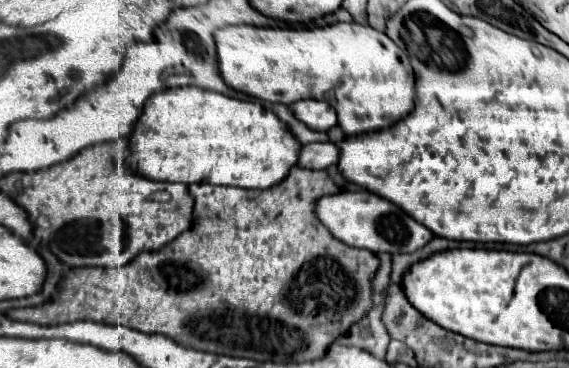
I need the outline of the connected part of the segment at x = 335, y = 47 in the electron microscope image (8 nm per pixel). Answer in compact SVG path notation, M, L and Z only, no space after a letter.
M338 22L316 30L284 30L234 26L226 48L218 48L218 64L228 86L266 102L292 104L298 100L324 100L338 112L338 124L346 136L360 136L394 126L414 110L414 70L406 50L396 46L384 32L356 22Z

